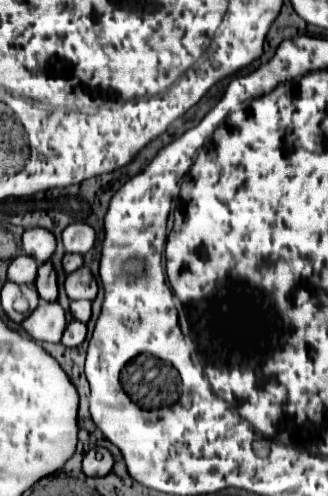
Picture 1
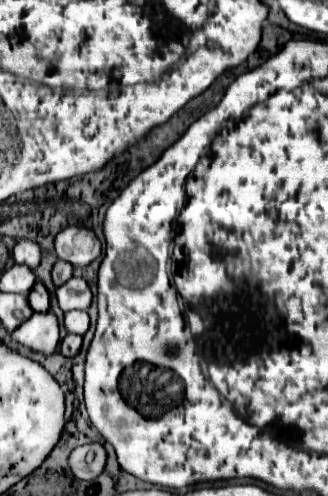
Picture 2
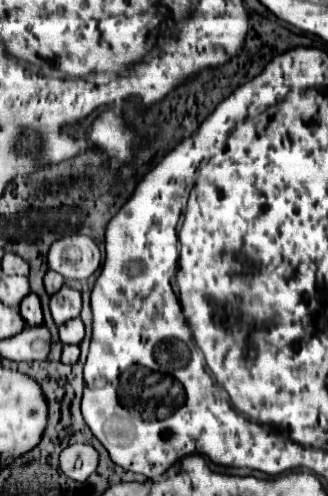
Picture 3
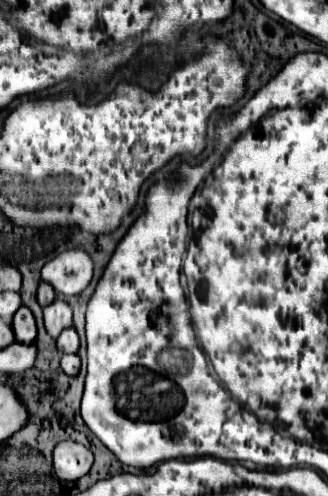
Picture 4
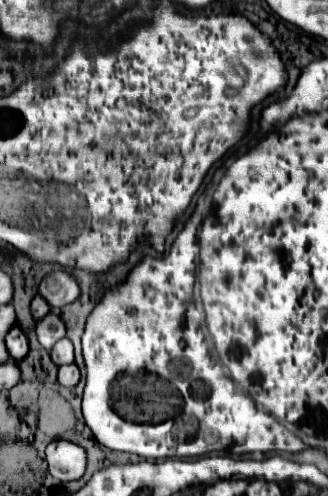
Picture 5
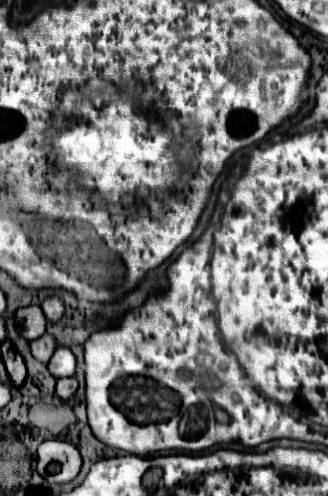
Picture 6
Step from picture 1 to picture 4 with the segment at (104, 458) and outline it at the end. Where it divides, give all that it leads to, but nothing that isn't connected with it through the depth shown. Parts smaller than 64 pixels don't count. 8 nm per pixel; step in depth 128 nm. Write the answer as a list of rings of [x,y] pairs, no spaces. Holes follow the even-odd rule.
[[[60,442],[54,448],[54,470],[62,480],[78,480],[92,468],[94,454],[78,442]]]

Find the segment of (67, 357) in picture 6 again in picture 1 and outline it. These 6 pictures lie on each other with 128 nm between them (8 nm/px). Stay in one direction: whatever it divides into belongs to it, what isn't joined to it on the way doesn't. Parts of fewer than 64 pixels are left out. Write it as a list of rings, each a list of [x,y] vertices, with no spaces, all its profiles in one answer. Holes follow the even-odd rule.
[[[72,300],[70,312],[72,312],[72,316],[76,320],[88,322],[90,320],[90,312],[92,312],[92,302],[90,300]]]

